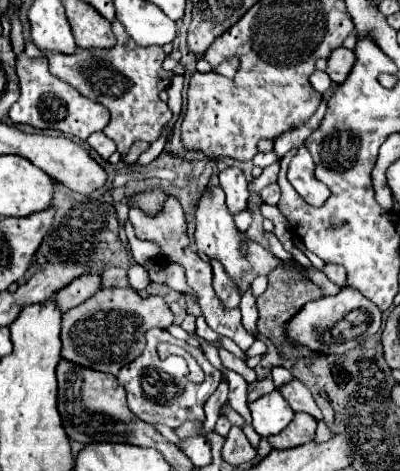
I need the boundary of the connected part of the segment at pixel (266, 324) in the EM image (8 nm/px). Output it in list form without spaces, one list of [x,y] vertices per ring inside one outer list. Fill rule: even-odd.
[[[277,267],[275,271],[269,273],[269,285],[265,289],[265,293],[257,299],[257,309],[259,309],[259,321],[257,321],[257,329],[267,335],[273,345],[277,347],[277,351],[285,357],[285,359],[305,359],[305,357],[315,357],[317,353],[311,351],[309,347],[303,347],[301,343],[293,343],[291,339],[287,339],[287,333],[285,333],[285,325],[289,319],[293,319],[301,307],[309,301],[317,301],[321,299],[323,293],[321,289],[307,279],[307,275],[301,271],[301,269],[295,269],[295,267]]]

